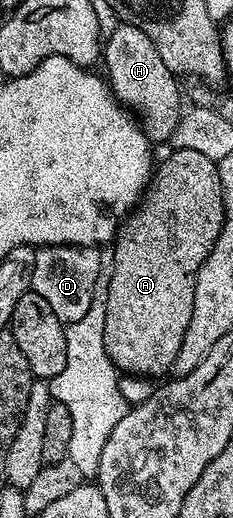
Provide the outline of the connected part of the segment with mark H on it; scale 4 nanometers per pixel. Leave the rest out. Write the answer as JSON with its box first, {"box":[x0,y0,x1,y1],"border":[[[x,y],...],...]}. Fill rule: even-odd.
{"box":[101,23,183,140],"border":[[[118,23],[113,34],[104,39],[101,50],[102,63],[105,62],[105,76],[111,90],[119,102],[130,111],[138,112],[139,121],[148,139],[154,139],[158,130],[163,140],[174,132],[183,113],[181,106],[180,81],[165,66],[157,48],[139,27]]]}

